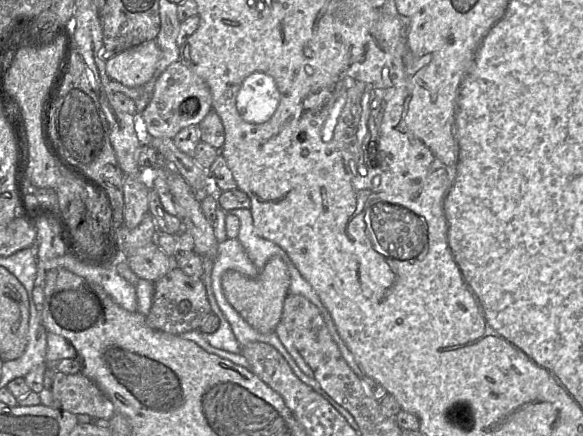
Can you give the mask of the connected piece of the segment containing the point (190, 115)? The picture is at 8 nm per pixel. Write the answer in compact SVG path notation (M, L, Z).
M180 60L156 77L152 97L138 123L146 137L173 139L182 129L198 126L211 110L209 87Z

